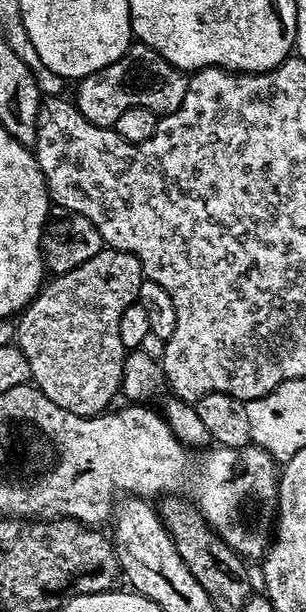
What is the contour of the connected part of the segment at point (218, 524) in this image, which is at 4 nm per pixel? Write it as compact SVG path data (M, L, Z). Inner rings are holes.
M252 442L246 448L213 446L200 454L202 456L193 464L192 503L205 517L205 523L210 524L234 552L245 558L264 557L271 543L270 524L275 516L273 507L277 502L278 461ZM256 504L261 508L253 512Z

